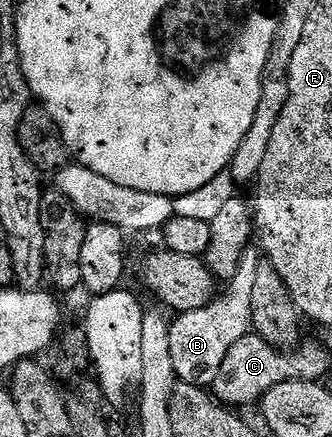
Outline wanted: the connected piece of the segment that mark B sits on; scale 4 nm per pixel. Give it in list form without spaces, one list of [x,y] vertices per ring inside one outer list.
[[[251,249],[245,255],[245,259],[239,265],[239,273],[228,284],[229,292],[222,294],[216,301],[207,304],[203,309],[180,312],[172,320],[171,353],[174,357],[175,373],[182,383],[190,383],[196,387],[208,388],[215,381],[219,369],[223,369],[223,361],[227,361],[227,353],[243,341],[243,337],[250,334],[253,325],[253,314],[251,313],[251,288],[255,285],[255,269],[259,262],[256,250]]]

